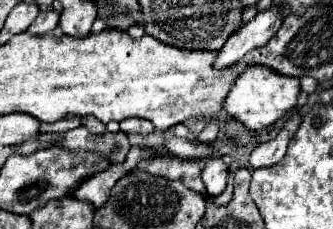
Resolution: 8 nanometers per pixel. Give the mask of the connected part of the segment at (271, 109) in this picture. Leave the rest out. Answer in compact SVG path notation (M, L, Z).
M252 65L246 67L236 83L232 85L230 93L226 95L224 101L224 111L234 117L236 121L244 123L252 131L262 131L282 119L288 111L296 107L296 97L300 93L300 81L296 77L286 77L286 75L276 75L276 71L268 71L268 67Z

